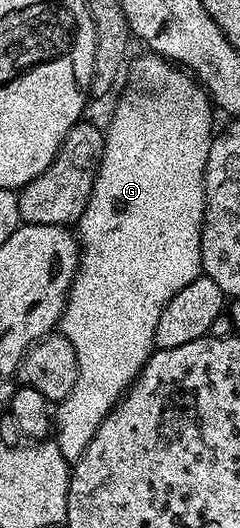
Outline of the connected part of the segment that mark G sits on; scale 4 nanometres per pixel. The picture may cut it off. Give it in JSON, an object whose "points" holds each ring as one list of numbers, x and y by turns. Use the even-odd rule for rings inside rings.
{"points":[[150,51,144,54,130,62,125,77,127,90,120,95,111,122,105,125,103,154,93,191,77,222,79,271,71,280,71,290,67,292,67,302,57,326,58,332,73,343,77,355,77,383,73,383,71,394,53,409,53,438,67,463,74,463,85,455,85,447,89,447,93,435,97,435,97,427,111,414,116,401,130,389,155,352,157,319,161,319,165,303,169,303,181,287,189,287,203,272,203,176,213,136,213,102,207,90,186,69]]}

